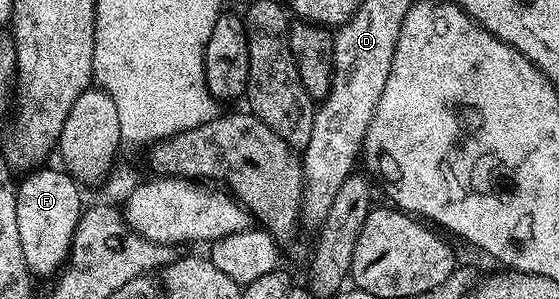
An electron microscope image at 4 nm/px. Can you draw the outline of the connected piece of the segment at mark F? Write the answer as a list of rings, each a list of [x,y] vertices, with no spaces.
[[[48,167],[33,168],[25,176],[29,177],[19,182],[16,191],[18,239],[22,239],[22,255],[26,255],[28,271],[37,278],[51,278],[63,269],[82,212],[82,189],[75,179],[63,168],[44,168]]]

